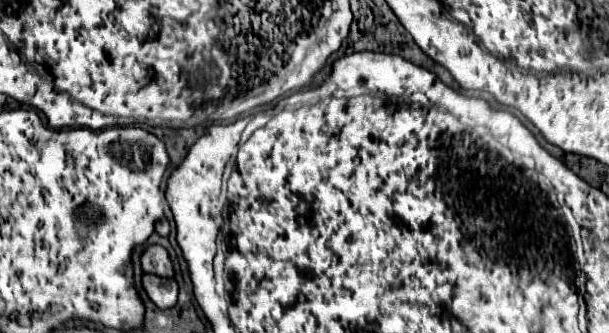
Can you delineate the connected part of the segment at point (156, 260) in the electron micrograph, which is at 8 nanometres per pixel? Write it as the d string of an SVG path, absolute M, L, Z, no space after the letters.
M150 245L142 255L142 269L144 273L154 273L160 277L174 277L174 265L170 255L160 245Z

